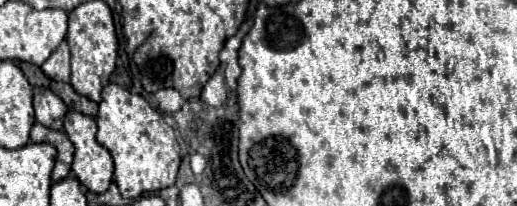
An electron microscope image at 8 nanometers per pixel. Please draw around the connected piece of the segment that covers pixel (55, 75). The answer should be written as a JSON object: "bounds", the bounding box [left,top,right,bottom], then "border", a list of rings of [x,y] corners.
{"bounds":[42,41,70,81],"border":[[[62,41],[50,55],[50,59],[42,65],[42,71],[54,81],[70,81],[70,49],[66,41]]]}

